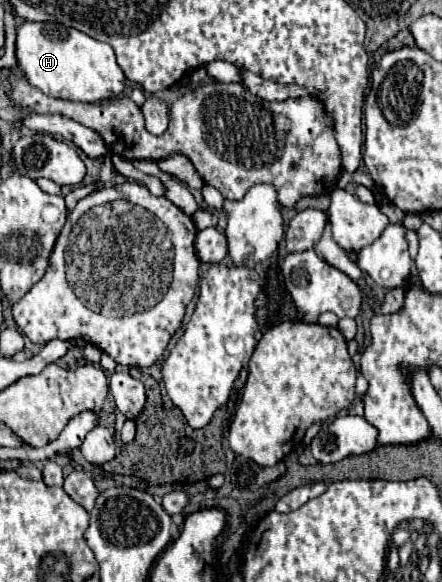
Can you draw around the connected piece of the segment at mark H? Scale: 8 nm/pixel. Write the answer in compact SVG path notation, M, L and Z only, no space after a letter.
M25 21L17 29L17 59L29 83L51 97L97 103L117 97L125 89L125 73L117 65L113 49L107 43L59 23Z

